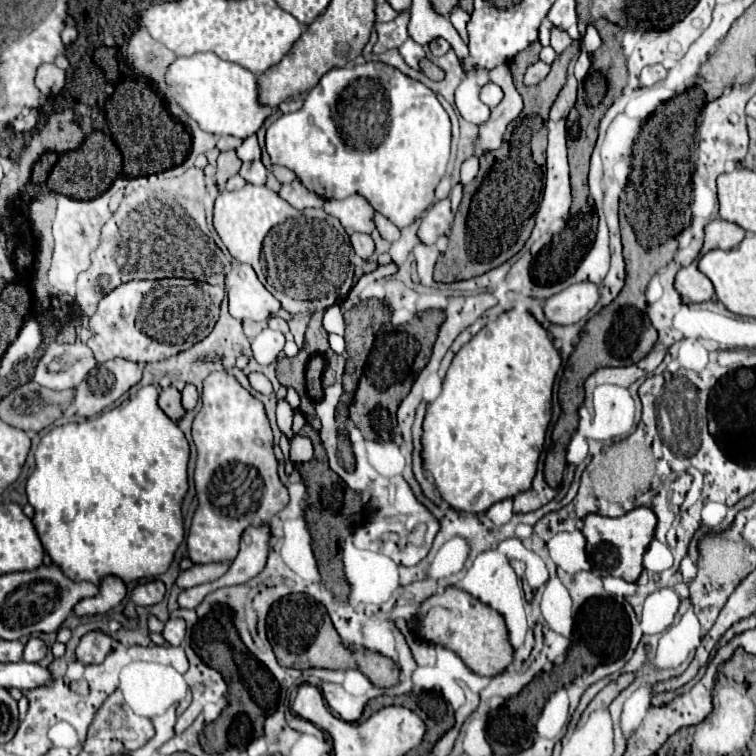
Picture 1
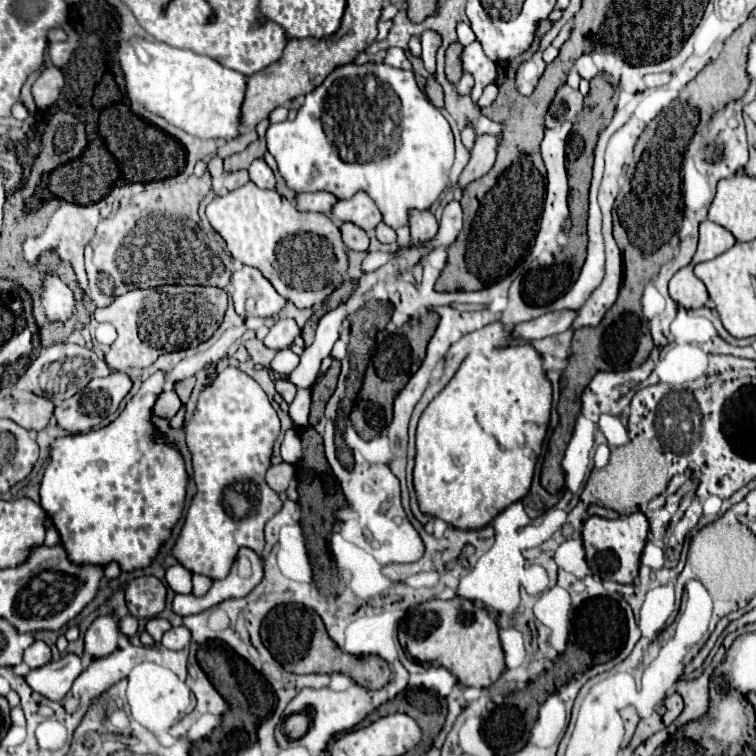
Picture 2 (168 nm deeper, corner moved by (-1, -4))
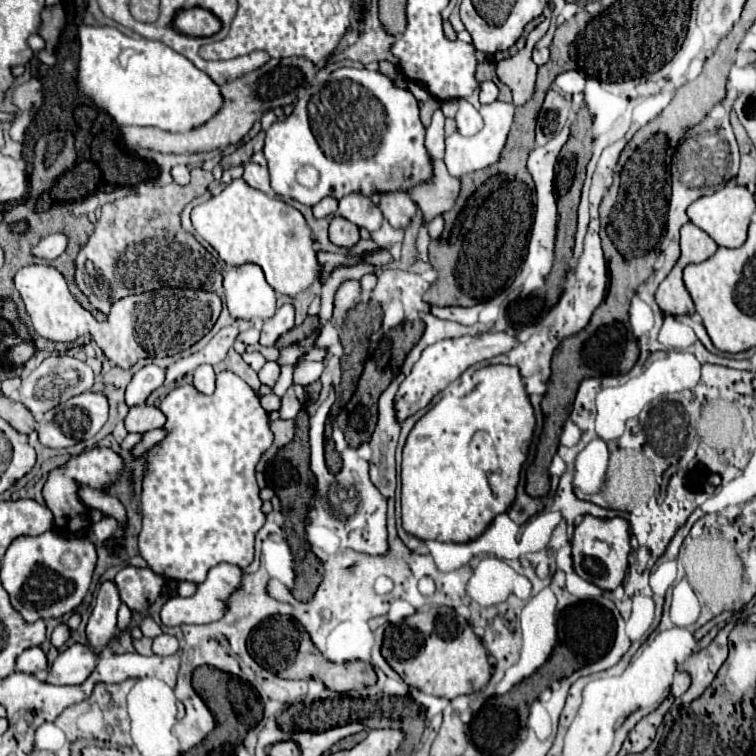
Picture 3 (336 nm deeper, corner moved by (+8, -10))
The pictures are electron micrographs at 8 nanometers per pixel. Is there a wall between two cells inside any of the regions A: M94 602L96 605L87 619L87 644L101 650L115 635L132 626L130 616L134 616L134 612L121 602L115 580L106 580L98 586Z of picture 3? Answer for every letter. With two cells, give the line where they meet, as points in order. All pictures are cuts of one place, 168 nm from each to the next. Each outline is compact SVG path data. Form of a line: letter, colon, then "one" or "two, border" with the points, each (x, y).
A: two, border (121, 602), (116, 613), (116, 624), (120, 631)

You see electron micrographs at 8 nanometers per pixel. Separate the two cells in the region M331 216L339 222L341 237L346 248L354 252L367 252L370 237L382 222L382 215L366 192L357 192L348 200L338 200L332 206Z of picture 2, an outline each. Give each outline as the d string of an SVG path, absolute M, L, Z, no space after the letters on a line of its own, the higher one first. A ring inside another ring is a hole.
M357 192L348 200L338 200L332 206L331 216L339 223L352 222L372 236L376 226L382 222L382 215L375 202L366 192Z
M352 222L339 223L341 237L346 248L354 252L367 252L370 246L370 235Z

